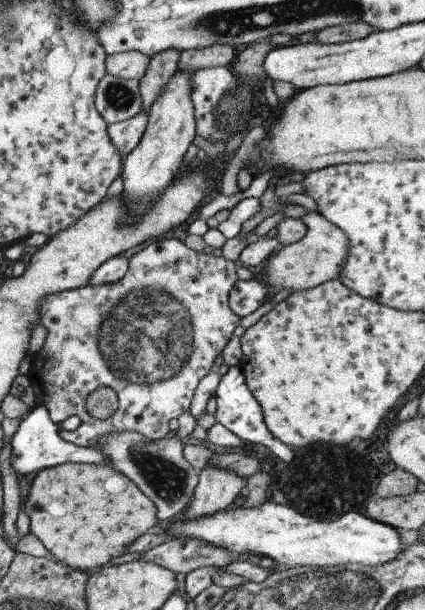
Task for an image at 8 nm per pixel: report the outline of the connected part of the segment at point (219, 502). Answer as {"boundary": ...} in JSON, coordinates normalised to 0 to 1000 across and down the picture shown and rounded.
{"boundary":[[[508,761],[487,762],[468,774],[456,820],[424,846],[456,852],[471,846],[499,846],[508,839],[536,836],[541,826],[579,797],[581,787],[565,784],[560,774],[546,774],[541,767],[536,770],[513,767]]]}

